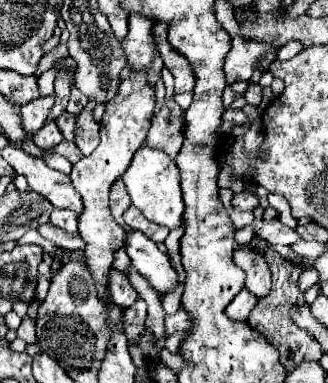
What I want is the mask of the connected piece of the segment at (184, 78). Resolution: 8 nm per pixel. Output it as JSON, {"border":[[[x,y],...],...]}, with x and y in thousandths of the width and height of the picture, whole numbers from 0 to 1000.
{"border":[[[485,60],[466,65],[466,102],[473,102],[479,133],[485,133],[503,175],[534,201],[534,243],[576,243],[576,238],[588,238],[595,201],[588,201],[582,170],[546,138],[534,138],[521,128],[521,117],[509,107],[509,76],[485,76]]]}

